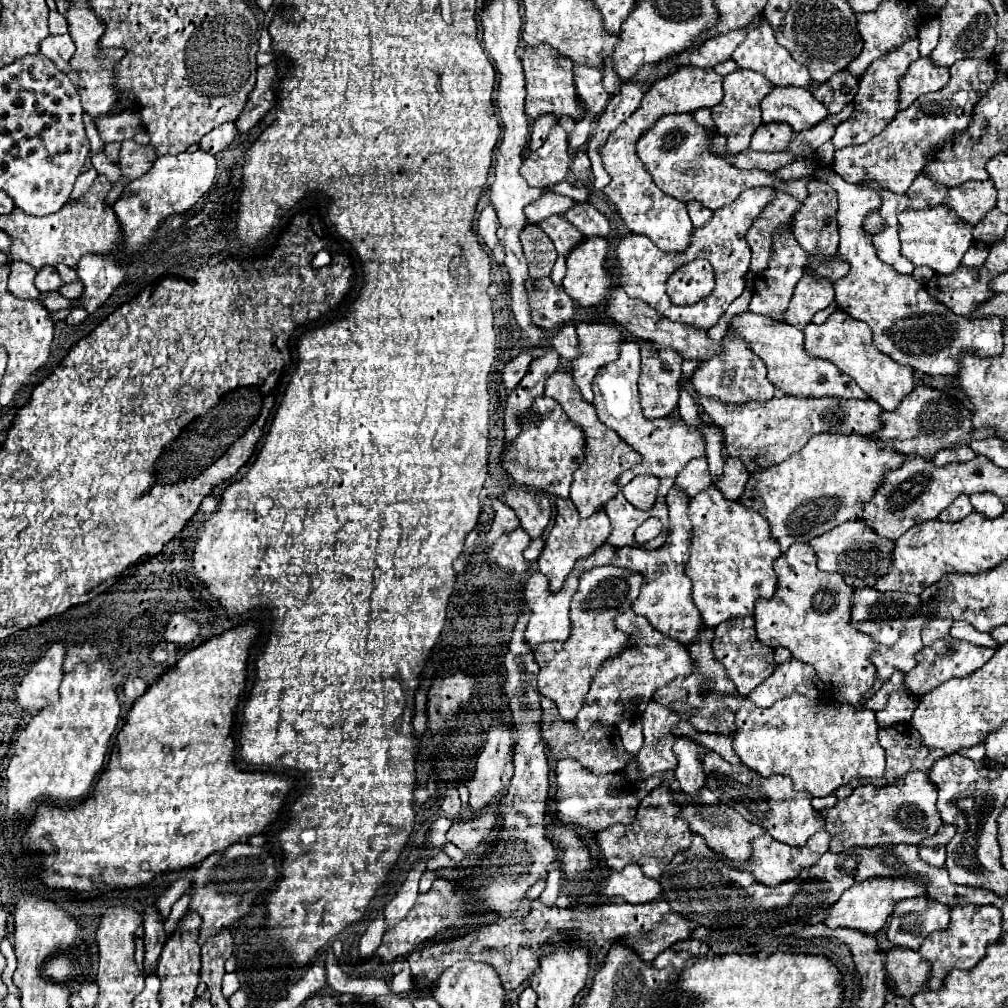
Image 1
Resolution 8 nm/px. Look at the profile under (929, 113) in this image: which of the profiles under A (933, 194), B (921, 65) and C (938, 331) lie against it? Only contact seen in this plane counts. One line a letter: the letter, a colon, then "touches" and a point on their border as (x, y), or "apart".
A: touches (912, 181)
B: touches (929, 91)
C: touches (841, 177)

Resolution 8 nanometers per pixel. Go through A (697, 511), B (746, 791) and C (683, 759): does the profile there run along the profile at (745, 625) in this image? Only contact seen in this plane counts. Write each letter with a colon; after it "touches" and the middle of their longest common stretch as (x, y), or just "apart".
A: touches (734, 620)
B: apart
C: apart

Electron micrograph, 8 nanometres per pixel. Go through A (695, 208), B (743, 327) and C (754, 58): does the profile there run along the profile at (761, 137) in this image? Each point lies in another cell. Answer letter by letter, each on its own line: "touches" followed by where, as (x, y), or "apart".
A: apart
B: apart
C: apart

